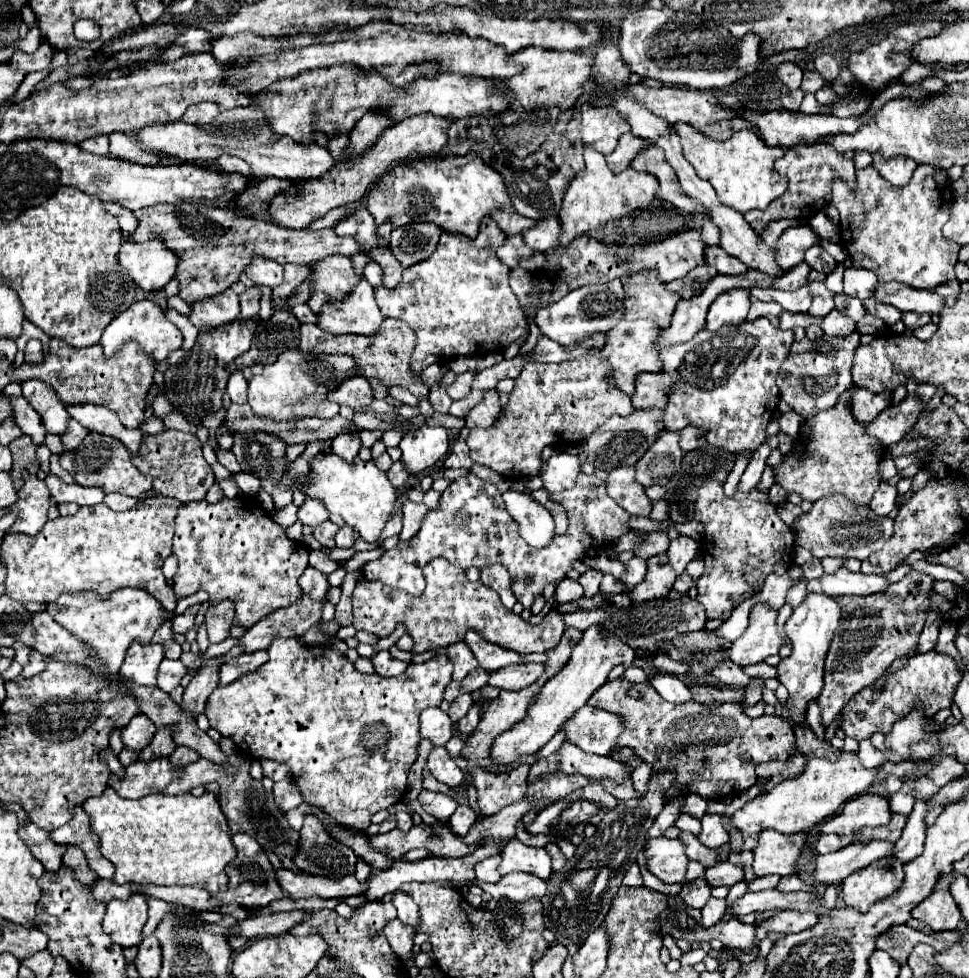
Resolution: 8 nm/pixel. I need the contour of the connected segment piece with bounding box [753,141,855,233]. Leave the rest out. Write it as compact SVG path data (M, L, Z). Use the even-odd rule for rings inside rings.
M821 141L819 145L797 145L795 149L787 149L785 157L775 161L775 171L783 177L789 179L789 189L787 193L783 193L783 197L779 197L777 201L773 201L767 211L759 213L761 221L753 223L753 229L757 233L761 233L769 221L777 221L777 219L811 219L815 213L819 213L829 201L831 201L831 185L833 181L841 179L845 181L851 189L855 189L855 167L851 159L845 159L839 151L835 151L833 145Z

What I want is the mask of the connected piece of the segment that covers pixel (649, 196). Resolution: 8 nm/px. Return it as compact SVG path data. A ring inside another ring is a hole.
M585 149L585 171L571 181L563 197L563 207L559 211L559 221L563 225L561 245L571 243L575 237L587 235L595 227L605 225L605 221L617 221L633 213L635 209L649 207L657 199L657 189L657 177L633 169L625 169L623 173L615 175L605 165L605 157L601 153L597 153L595 149Z

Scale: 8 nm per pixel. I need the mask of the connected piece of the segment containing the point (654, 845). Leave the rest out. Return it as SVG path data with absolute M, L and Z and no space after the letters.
M657 837L647 845L647 867L663 883L683 883L689 859L685 855L685 845L679 839Z

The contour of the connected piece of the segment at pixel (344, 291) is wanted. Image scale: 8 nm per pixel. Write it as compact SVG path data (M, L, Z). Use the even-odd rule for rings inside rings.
M343 255L325 257L323 261L313 263L311 273L315 273L315 293L307 305L315 313L329 303L343 303L363 279L353 271L351 257Z

